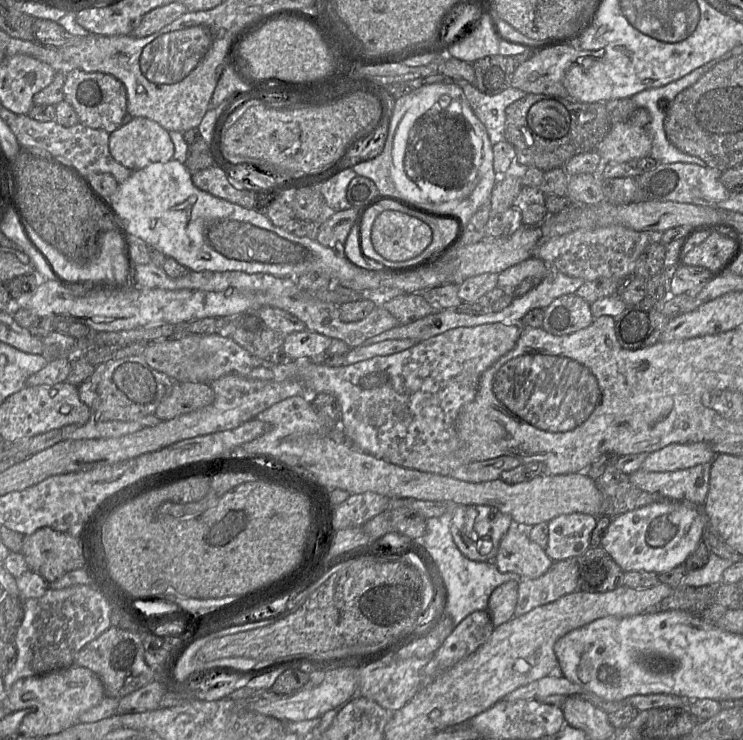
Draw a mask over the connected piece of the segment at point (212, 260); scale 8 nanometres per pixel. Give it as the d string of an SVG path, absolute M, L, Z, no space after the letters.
M175 159L152 163L132 171L107 199L123 233L143 240L148 246L156 248L166 257L175 259L190 271L268 273L292 279L308 272L317 272L326 274L334 284L352 279L356 274L356 266L339 249L321 245L314 236L298 237L275 226L262 209L247 209L198 189L192 182L192 173Z

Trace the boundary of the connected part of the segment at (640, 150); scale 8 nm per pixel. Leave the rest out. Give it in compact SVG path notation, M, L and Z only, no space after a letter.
M626 122L613 124L596 151L602 163L621 163L651 154L652 140L646 127Z

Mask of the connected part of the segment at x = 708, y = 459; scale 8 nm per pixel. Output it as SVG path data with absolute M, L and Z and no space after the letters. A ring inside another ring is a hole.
M703 442L674 443L647 454L641 470L646 472L668 472L712 463L717 453Z

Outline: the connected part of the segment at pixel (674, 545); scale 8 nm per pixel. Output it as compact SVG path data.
M662 499L614 517L601 545L624 572L661 574L683 565L702 541L706 516L701 506Z

